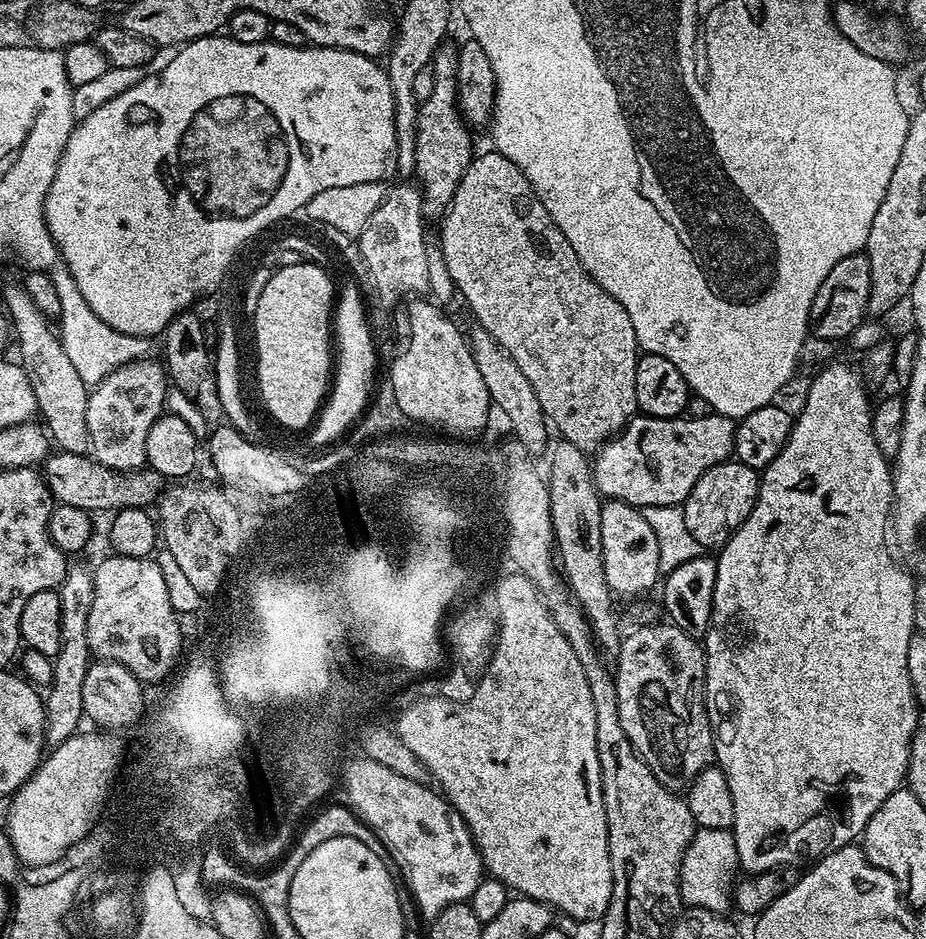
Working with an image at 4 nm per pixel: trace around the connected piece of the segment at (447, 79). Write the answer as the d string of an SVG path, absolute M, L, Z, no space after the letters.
M442 46L433 56L431 67L434 70L434 90L430 98L420 104L420 113L416 119L416 170L415 179L422 193L425 217L443 217L452 205L454 190L462 182L462 174L474 159L472 152L472 132L459 103L456 90L458 74L458 51L455 47Z

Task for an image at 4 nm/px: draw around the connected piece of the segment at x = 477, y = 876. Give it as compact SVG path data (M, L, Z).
M367 758L359 759L342 772L342 782L344 778L344 788L348 791L347 803L381 840L396 840L394 855L402 870L402 880L415 898L421 917L435 918L448 906L471 901L474 890L478 890L478 882L485 879L486 869L484 859L480 857L464 819L435 787L404 778L379 762Z

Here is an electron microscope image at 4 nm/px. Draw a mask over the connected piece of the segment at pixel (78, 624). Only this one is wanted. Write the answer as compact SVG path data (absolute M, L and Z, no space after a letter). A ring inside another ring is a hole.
M76 566L69 567L58 591L62 606L62 646L54 657L52 682L47 686L44 696L46 740L52 746L75 736L81 727L80 720L85 719L82 706L82 684L90 665L86 622L90 622L90 606L94 606L92 572L88 570L83 572Z

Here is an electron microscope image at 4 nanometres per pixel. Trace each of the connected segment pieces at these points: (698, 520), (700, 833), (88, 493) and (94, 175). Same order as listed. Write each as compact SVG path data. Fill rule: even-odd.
M729 458L718 466L710 466L698 482L694 482L694 490L684 499L682 505L686 527L704 550L719 549L746 522L750 510L754 510L760 476L757 469L746 466L740 460Z
M729 829L697 830L686 850L684 861L680 863L680 893L685 905L721 914L727 913L727 908L731 909L734 904L734 881L737 879L739 862L736 843Z
M53 451L43 461L42 479L56 504L85 508L89 514L108 512L121 508L151 509L166 488L165 477L151 470L115 472L97 464L91 455L79 452ZM112 508L112 509L111 509Z
M213 34L203 36L197 40L191 40L190 43L183 45L177 52L180 53L177 56L170 57L165 62L164 69L161 72L156 72L153 76L145 75L134 86L130 86L130 90L122 90L122 94L118 94L118 98L110 98L110 102L106 102L106 106L98 106L98 110L94 110L86 119L79 121L73 127L70 138L62 150L62 156L54 174L54 182L50 182L50 190L46 194L46 202L44 203L44 221L52 235L52 241L56 243L56 248L60 251L61 257L66 262L74 282L78 282L78 290L82 290L82 298L86 298L86 303L90 306L90 310L94 310L94 314L98 314L98 318L102 318L102 322L106 322L106 326L114 326L114 330L118 330L122 334L145 338L153 338L152 336L159 337L163 333L165 326L179 312L191 309L193 307L192 303L195 301L203 301L202 294L208 289L208 284L218 282L221 278L221 272L225 270L223 265L226 254L231 251L234 245L240 244L240 239L252 230L252 224L263 226L268 220L278 220L280 218L280 140L284 140L284 132L288 132L288 140L312 140L312 144L320 144L320 148L316 148L316 164L312 164L312 172L308 172L308 160L304 160L304 180L296 180L296 176L300 176L300 172L292 172L292 180L288 180L288 184L292 184L292 192L296 192L296 184L304 184L304 192L316 194L316 188L324 190L324 184L352 186L352 180L357 180L358 182L384 182L387 181L388 175L393 175L396 172L394 94L390 94L390 78L387 71L381 65L379 68L376 65L379 63L373 57L363 56L357 52L342 50L341 48L318 48L315 46L295 48L294 46L282 46L281 44L273 44L271 42L247 44L246 42L238 42L227 34Z

